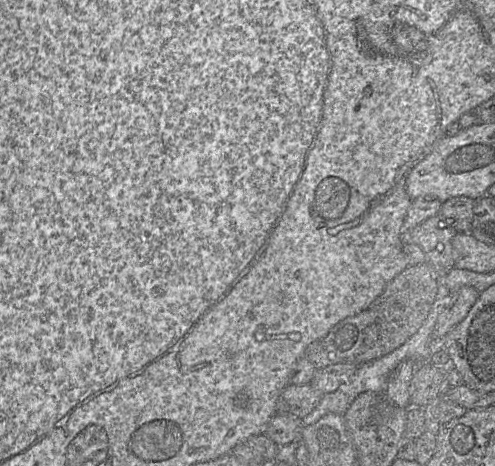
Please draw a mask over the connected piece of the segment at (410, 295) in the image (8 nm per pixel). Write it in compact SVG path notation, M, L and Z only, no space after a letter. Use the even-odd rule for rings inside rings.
M425 264L406 266L366 309L334 325L323 338L305 349L303 357L321 369L337 363L359 366L392 352L422 325L433 303L438 281Z

